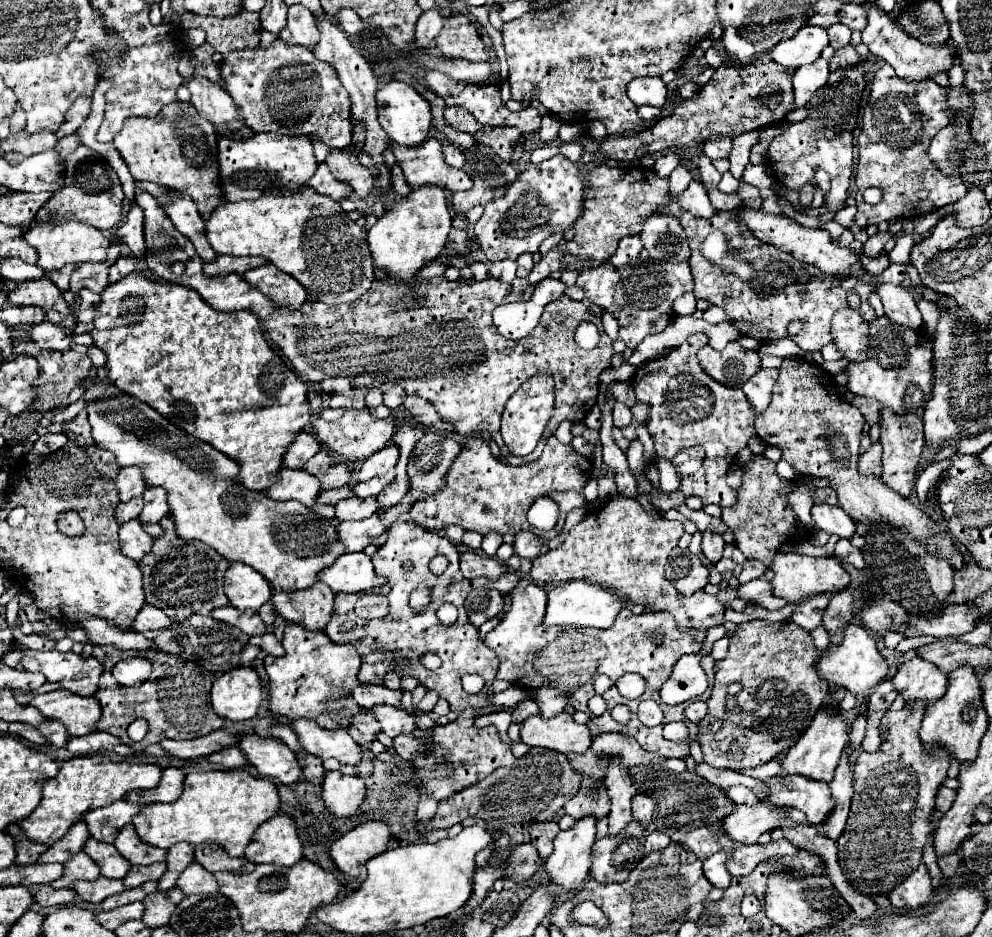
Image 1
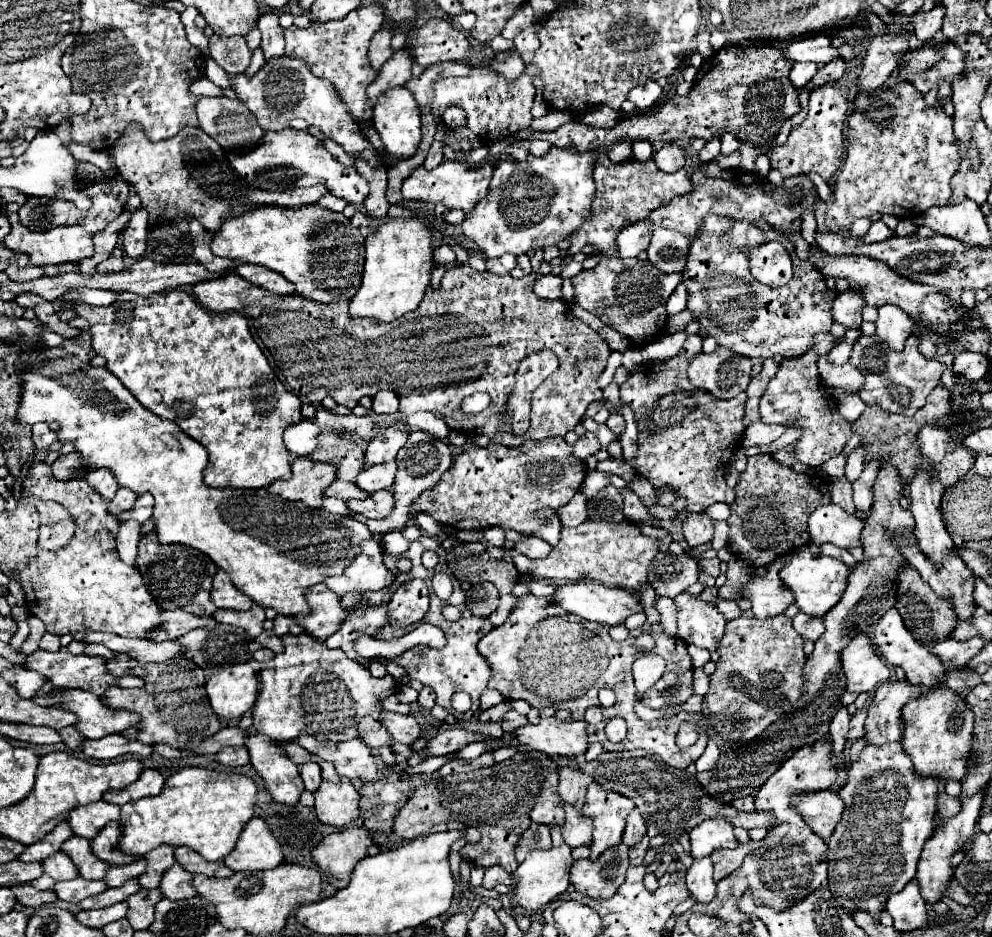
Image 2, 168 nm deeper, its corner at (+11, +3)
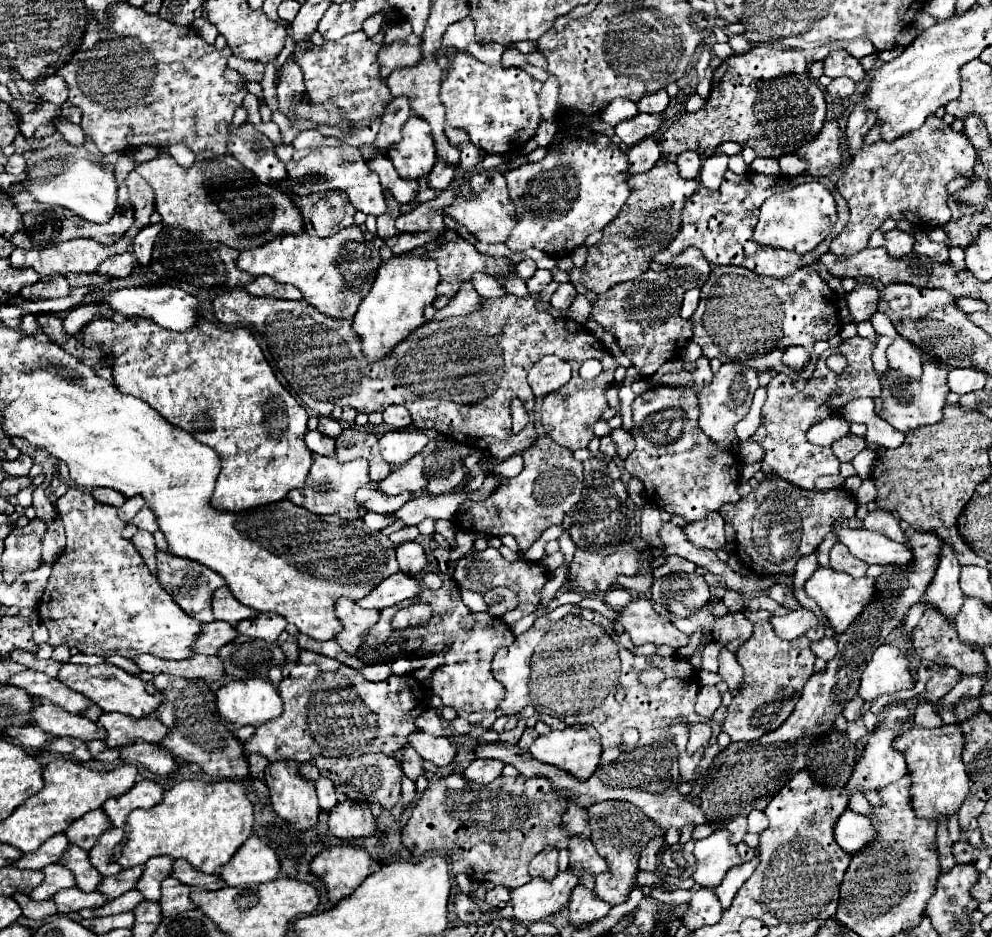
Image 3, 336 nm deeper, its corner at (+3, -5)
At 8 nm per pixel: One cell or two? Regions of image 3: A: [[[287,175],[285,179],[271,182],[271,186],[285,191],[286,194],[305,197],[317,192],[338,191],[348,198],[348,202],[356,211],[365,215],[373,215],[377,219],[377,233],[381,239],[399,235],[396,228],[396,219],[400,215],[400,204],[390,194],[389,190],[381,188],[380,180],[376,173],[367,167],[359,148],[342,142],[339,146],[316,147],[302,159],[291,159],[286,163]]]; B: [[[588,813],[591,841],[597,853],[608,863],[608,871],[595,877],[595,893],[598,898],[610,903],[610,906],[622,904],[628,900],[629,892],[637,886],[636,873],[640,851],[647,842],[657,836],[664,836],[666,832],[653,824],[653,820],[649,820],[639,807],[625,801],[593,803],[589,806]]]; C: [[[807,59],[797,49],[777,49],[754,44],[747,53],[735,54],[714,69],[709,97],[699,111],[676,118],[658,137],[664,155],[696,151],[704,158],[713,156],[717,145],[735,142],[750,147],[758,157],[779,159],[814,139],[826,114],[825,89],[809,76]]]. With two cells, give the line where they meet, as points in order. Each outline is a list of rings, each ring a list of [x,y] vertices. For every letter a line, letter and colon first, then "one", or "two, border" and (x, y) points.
A: two, border (384, 190), (383, 198), (386, 209), (376, 217)
B: one
C: one

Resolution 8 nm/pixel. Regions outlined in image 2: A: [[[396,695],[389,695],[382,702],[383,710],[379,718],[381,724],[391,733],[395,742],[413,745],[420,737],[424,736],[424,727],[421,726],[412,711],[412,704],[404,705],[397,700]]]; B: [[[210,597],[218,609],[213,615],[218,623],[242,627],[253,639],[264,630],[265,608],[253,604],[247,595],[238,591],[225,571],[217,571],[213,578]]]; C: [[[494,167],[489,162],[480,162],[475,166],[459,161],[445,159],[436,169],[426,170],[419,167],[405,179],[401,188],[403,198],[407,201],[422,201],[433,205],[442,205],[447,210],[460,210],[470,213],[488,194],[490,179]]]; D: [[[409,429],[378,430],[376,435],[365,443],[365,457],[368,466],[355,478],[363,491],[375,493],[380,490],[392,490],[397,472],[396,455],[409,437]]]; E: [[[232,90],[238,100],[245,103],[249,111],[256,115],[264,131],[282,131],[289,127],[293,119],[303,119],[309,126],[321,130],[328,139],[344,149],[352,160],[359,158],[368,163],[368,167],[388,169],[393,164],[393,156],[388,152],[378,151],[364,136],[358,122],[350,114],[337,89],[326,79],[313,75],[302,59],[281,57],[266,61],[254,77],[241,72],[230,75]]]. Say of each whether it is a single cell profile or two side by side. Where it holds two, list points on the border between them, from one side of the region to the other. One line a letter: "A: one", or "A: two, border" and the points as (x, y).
A: two, border (384, 710), (398, 713), (411, 715)
B: two, border (254, 604), (247, 610), (218, 609)
C: one
D: two, border (395, 460), (388, 460), (368, 466)
E: one

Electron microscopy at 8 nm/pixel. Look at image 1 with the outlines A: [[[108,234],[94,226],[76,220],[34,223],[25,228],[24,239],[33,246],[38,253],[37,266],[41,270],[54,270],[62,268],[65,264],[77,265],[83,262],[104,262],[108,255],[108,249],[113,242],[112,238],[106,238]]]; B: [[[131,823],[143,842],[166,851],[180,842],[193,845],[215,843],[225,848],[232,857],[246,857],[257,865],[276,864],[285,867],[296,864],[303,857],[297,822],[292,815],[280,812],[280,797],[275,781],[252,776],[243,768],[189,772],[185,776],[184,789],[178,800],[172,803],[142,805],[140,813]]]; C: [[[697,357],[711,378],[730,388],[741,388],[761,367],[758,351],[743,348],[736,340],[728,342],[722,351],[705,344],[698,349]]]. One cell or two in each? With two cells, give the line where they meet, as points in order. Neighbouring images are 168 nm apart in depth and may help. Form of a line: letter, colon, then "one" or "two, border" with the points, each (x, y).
A: one
B: two, border (279, 812), (266, 819), (255, 830), (251, 840), (244, 848), (243, 856)
C: one

